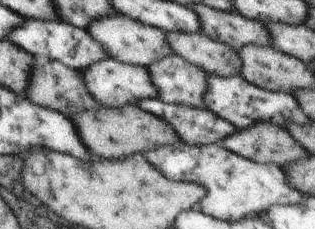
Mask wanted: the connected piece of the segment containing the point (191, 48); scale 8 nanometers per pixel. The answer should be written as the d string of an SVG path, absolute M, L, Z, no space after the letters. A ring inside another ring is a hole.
M176 31L165 35L168 36L173 54L203 68L207 74L225 77L241 76L243 63L240 53L228 44L214 40L203 32Z

